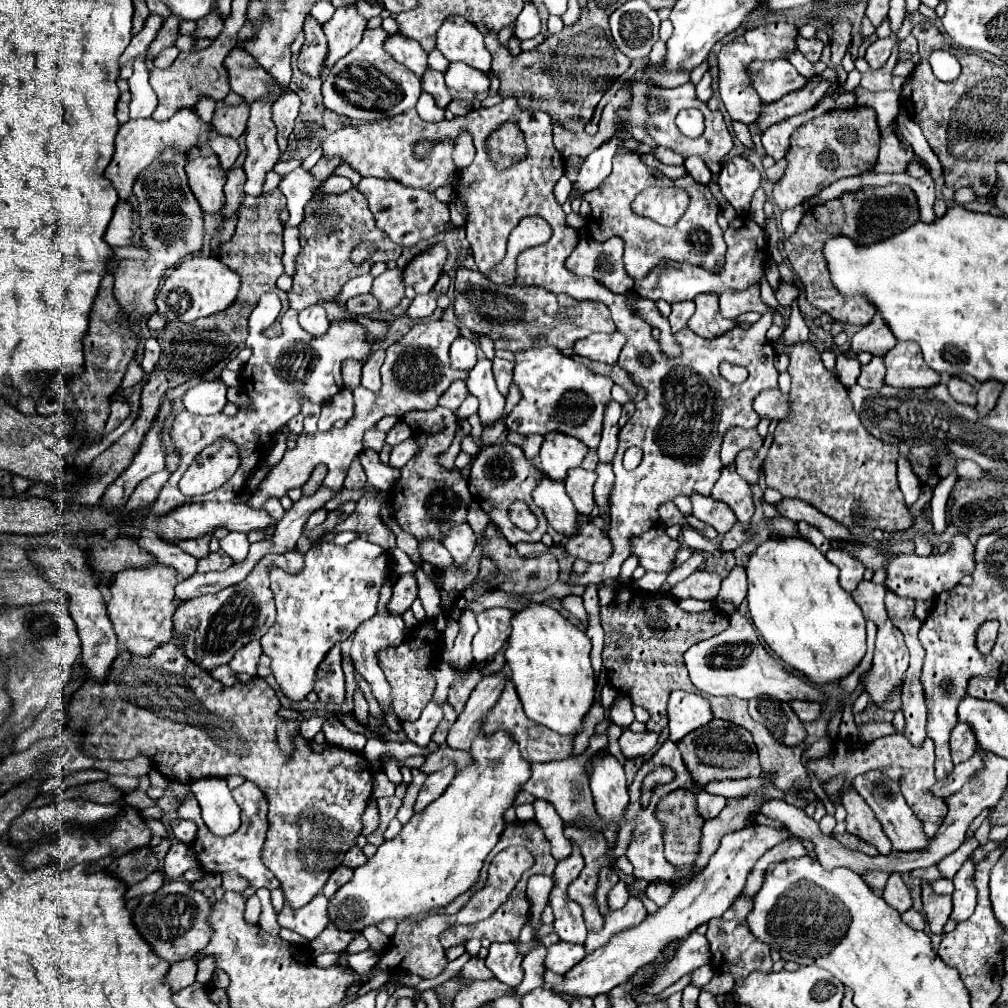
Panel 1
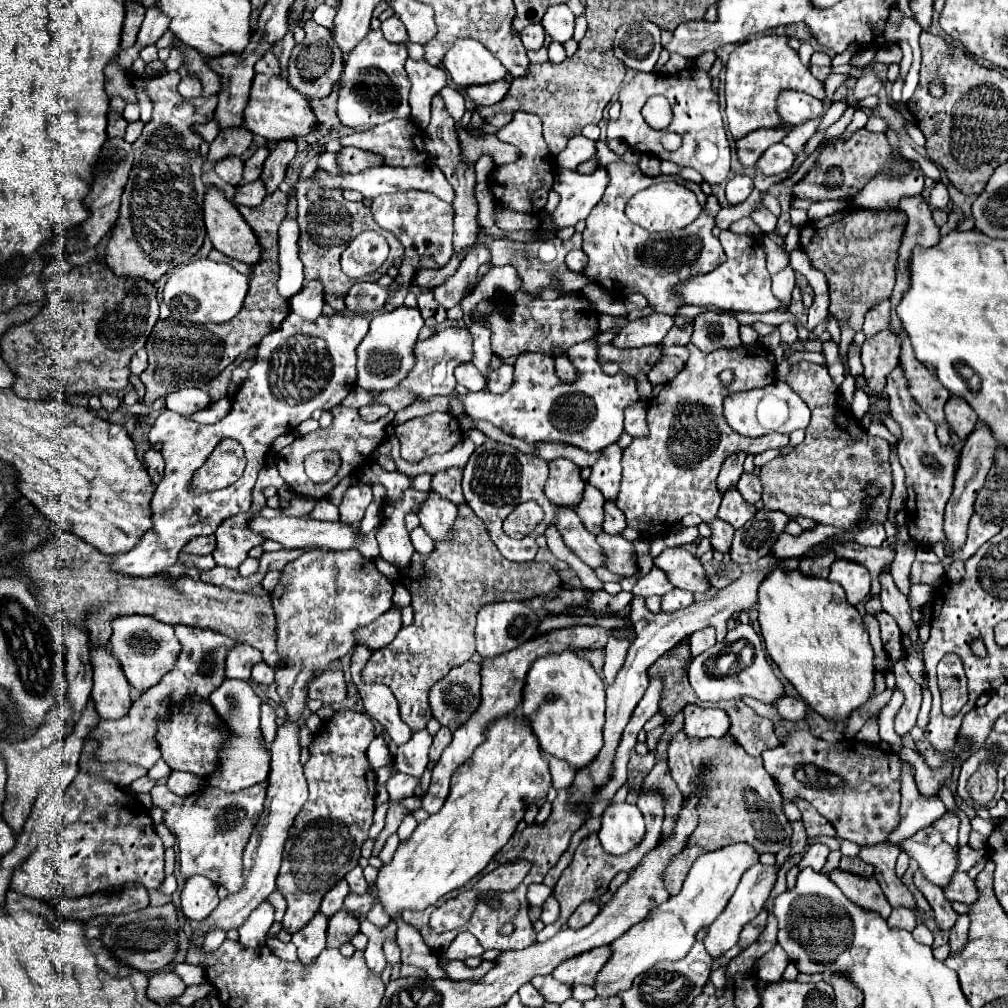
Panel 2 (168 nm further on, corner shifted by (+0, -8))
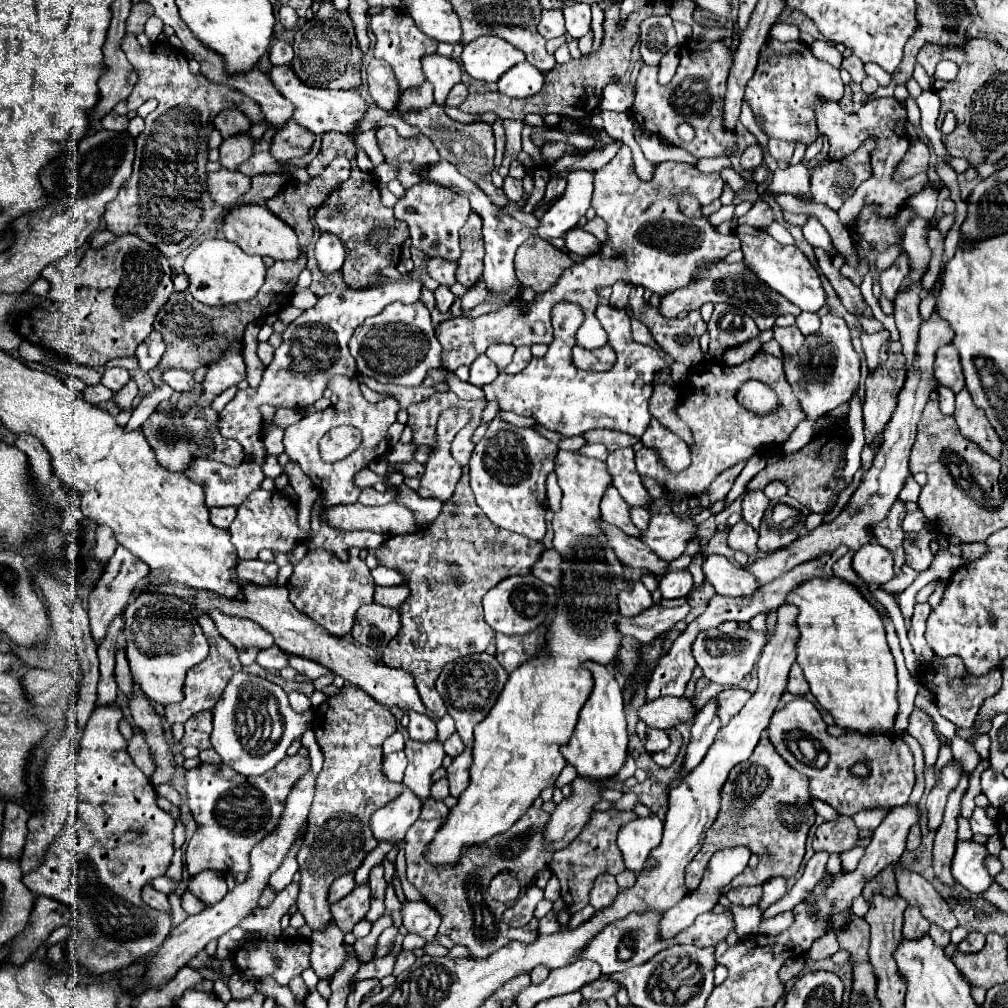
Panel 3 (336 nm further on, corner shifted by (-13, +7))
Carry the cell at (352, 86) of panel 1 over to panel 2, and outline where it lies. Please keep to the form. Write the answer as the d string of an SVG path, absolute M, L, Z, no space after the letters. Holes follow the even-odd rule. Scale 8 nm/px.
M370 31L358 47L350 53L348 61L344 63L344 73L340 77L340 91L338 91L338 107L336 115L342 125L346 127L376 127L390 119L410 117L410 83L404 71L406 45L390 43L384 39L382 31Z

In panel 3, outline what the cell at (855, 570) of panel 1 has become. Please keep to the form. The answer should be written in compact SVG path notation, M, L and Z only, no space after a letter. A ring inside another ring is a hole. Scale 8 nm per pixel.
M869 542L857 550L853 558L853 568L865 584L885 584L895 576L891 552L887 548L881 548L881 544L877 542Z

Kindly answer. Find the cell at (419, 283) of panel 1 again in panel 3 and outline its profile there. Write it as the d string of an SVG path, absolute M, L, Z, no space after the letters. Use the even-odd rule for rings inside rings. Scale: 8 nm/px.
M439 286L439 290L435 292L435 298L437 298L437 308L439 308L439 312L449 312L449 308L451 308L451 304L453 304L453 300L455 300L453 292L451 292L447 286Z

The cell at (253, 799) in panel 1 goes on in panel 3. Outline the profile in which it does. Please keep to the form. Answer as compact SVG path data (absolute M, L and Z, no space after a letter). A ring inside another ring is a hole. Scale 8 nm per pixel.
M299 754L285 756L285 760L261 776L241 776L227 764L199 764L197 768L187 770L185 784L189 794L189 808L195 822L199 824L185 850L185 864L189 874L195 876L203 870L247 874L249 852L277 826L293 784L297 784L297 780L301 780L301 776L305 776L309 770L309 756L303 758Z

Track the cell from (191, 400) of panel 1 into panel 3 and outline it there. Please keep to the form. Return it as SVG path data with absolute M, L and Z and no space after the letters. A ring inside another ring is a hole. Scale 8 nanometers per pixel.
M165 370L161 380L177 392L189 392L189 386L193 386L193 376L185 370Z

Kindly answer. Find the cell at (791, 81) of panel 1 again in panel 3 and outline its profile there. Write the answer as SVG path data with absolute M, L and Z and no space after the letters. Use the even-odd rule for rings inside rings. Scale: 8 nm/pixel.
M873 98L859 108L859 114L845 114L837 102L831 100L817 100L815 106L817 114L817 128L829 140L829 160L841 160L853 154L867 138L875 138L875 150L871 152L871 178L865 180L865 192L855 192L839 210L839 220L843 226L853 226L861 208L867 204L875 204L877 216L893 216L897 214L905 202L921 192L923 184L927 182L927 174L917 174L907 180L893 180L893 174L909 150L909 134L907 134L907 112L895 98Z

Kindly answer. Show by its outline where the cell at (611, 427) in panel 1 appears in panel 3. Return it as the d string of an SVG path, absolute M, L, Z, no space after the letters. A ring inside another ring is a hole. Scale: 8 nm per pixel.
M621 448L609 454L607 458L609 474L613 476L613 486L619 490L621 498L629 506L649 508L653 498L641 484L639 472L635 468L635 450L633 448Z

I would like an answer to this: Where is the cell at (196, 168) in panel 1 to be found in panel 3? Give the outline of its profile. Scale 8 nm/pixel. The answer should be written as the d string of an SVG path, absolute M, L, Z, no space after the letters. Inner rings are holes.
M253 204L253 206L237 206L229 210L229 216L223 216L221 222L223 236L229 242L235 242L243 252L247 254L257 254L257 256L269 256L273 260L297 260L301 256L301 246L297 240L297 234L289 224L285 224L281 218L277 218L273 212L269 212L263 204Z

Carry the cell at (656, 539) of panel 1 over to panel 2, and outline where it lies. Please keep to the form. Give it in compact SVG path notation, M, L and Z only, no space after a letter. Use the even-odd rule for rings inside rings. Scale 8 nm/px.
M684 547L664 549L658 557L654 557L654 565L658 569L662 569L666 573L668 581L678 589L686 589L686 591L692 591L692 593L702 593L710 587L704 567Z

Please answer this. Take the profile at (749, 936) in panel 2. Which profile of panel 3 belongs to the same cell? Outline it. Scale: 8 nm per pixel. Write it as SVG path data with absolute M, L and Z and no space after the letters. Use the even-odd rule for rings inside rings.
M773 878L773 880L769 880L769 882L763 884L763 900L759 902L759 908L761 910L765 910L773 902L777 902L787 892L785 890L785 882L787 880L783 880L783 878Z

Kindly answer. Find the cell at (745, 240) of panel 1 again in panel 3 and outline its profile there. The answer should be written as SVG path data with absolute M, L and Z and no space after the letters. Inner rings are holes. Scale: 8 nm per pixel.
M747 224L738 226L735 233L741 240L745 264L751 268L751 272L759 280L763 280L775 292L783 294L787 300L791 300L795 306L799 306L803 312L819 312L823 308L827 294L821 286L821 276L797 246L783 246L777 240L773 240L767 232L747 226Z

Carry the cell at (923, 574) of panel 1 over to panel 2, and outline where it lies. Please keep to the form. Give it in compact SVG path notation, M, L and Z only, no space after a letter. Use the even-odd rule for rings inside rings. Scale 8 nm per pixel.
M978 421L978 425L974 427L972 435L968 435L964 447L962 447L962 455L960 455L960 465L958 465L958 473L956 473L956 481L954 481L954 493L948 501L948 507L945 509L944 531L946 531L946 539L950 549L957 549L964 545L964 539L968 537L968 519L972 517L974 509L974 501L976 495L980 493L986 473L990 471L992 463L994 463L994 449L996 449L996 439L990 431L990 427L986 427L984 421Z

